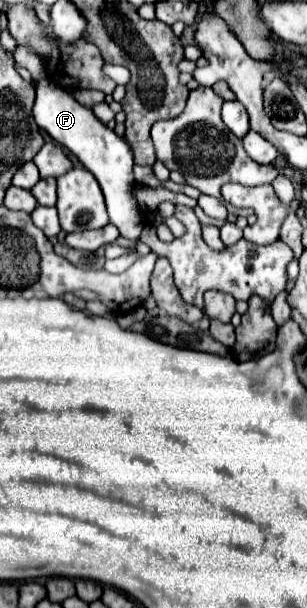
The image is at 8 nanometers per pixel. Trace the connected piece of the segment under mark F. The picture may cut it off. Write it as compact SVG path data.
M42 79L40 83L36 83L36 103L32 115L40 129L44 129L56 143L66 147L70 153L74 153L80 163L96 177L106 199L110 223L118 227L124 239L136 241L144 229L144 217L140 215L140 207L136 207L136 199L132 199L134 157L128 143L120 139L112 129L108 129L102 121L98 121L92 109L80 105L68 91L60 89L50 79Z

